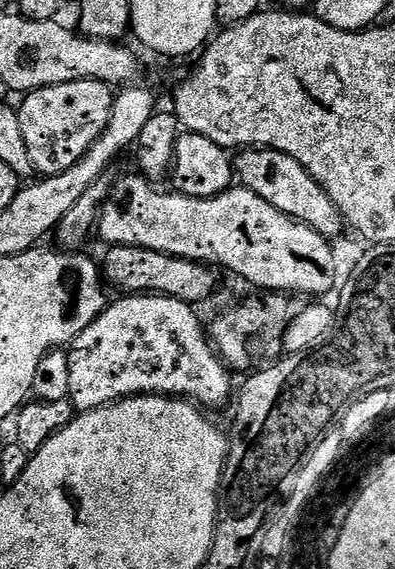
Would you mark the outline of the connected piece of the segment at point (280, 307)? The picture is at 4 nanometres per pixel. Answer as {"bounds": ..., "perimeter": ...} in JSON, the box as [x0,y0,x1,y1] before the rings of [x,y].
{"bounds":[211,291,299,370],"perimeter":[[[276,291],[266,292],[264,295],[253,295],[249,297],[242,305],[237,305],[234,309],[229,309],[226,313],[221,313],[211,325],[211,340],[213,348],[221,354],[226,365],[230,370],[254,368],[252,357],[253,348],[257,341],[273,341],[282,336],[293,320],[297,318],[299,306],[296,305],[292,296],[278,293]]]}

